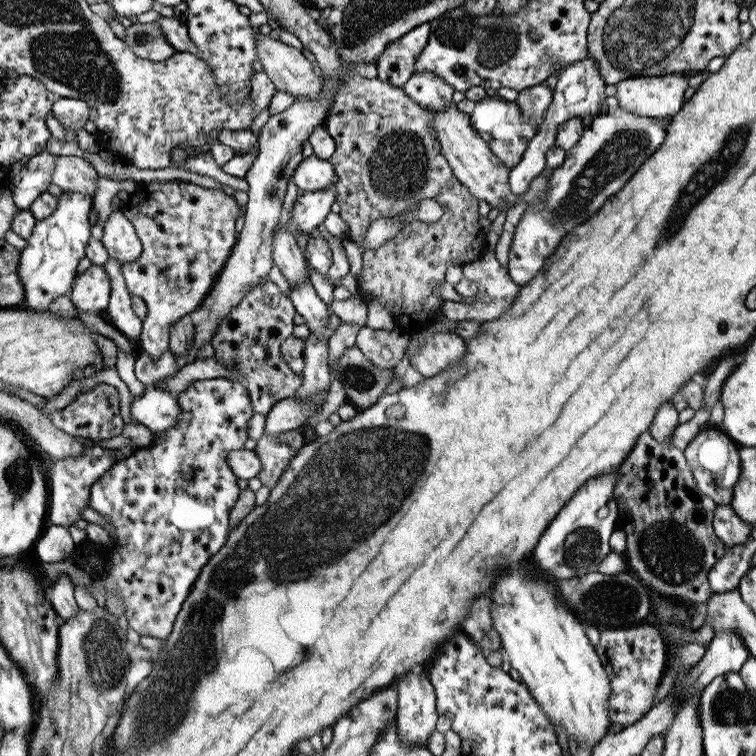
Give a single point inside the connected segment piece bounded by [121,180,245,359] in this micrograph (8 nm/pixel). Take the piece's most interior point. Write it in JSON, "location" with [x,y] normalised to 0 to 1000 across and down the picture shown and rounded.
{"location":[249,306]}

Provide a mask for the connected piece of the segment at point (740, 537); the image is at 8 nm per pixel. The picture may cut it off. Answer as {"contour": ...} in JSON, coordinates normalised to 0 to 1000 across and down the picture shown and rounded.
{"contour":[[[950,668],[944,683],[947,709],[963,724],[987,720],[995,709],[995,694],[983,690],[967,669]]]}

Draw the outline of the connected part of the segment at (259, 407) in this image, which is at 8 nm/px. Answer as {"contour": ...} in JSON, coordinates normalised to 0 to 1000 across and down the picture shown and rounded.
{"contour":[[[348,369],[335,384],[317,397],[313,407],[302,415],[300,426],[294,426],[283,439],[278,455],[283,459],[283,472],[307,483],[313,491],[313,503],[332,521],[337,546],[354,546],[368,532],[389,524],[401,511],[401,493],[390,495],[384,483],[373,475],[370,458],[389,437],[392,406],[378,388],[360,372]]]}

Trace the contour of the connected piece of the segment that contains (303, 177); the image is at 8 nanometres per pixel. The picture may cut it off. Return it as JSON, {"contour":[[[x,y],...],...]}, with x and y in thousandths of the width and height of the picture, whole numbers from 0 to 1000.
{"contour":[[[415,206],[399,212],[386,233],[389,243],[401,254],[437,247],[443,235],[440,217]]]}

